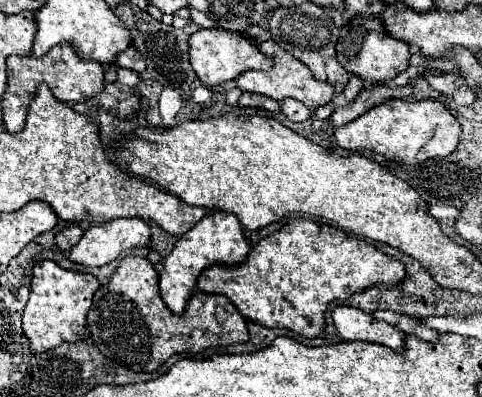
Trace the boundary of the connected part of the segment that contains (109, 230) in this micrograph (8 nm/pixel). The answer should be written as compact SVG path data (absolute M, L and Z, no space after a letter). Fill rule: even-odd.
M113 219L107 225L89 227L71 249L69 259L85 267L103 267L131 247L145 247L151 229L143 219Z

